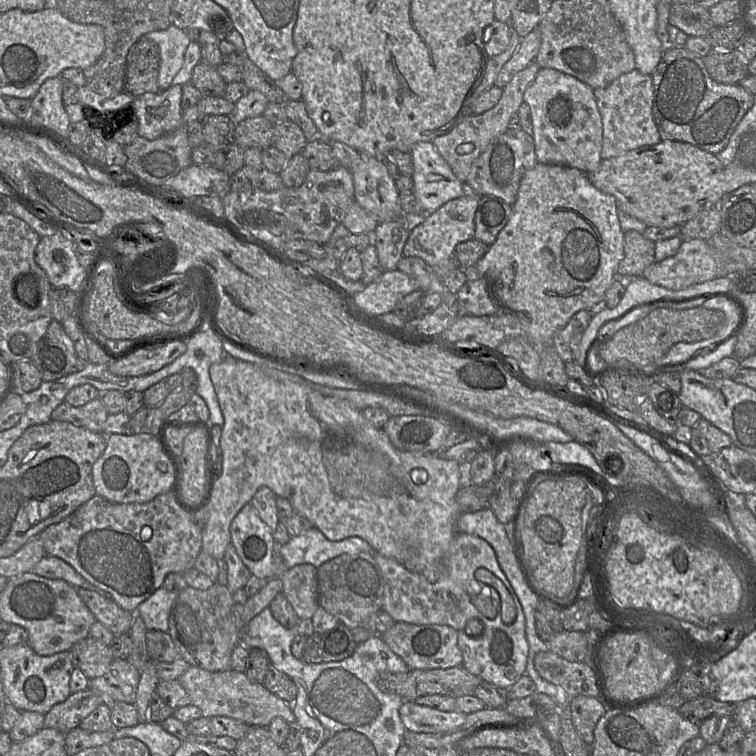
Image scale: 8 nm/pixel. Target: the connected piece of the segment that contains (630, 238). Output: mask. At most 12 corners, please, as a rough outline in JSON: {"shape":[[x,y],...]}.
{"shape":[[625,232],[617,277],[641,276],[655,263],[655,242]]}

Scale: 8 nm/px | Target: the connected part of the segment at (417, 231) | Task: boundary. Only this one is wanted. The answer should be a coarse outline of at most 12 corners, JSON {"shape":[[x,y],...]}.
{"shape":[[480,195],[449,200],[409,233],[403,256],[430,266],[474,238]]}

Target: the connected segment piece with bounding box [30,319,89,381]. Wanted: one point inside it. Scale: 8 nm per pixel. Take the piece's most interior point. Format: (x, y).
(55, 356)

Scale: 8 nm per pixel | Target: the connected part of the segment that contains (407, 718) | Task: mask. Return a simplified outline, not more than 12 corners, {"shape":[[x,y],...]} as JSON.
{"shape":[[404,701],[399,715],[417,733],[458,730],[465,713]]}

